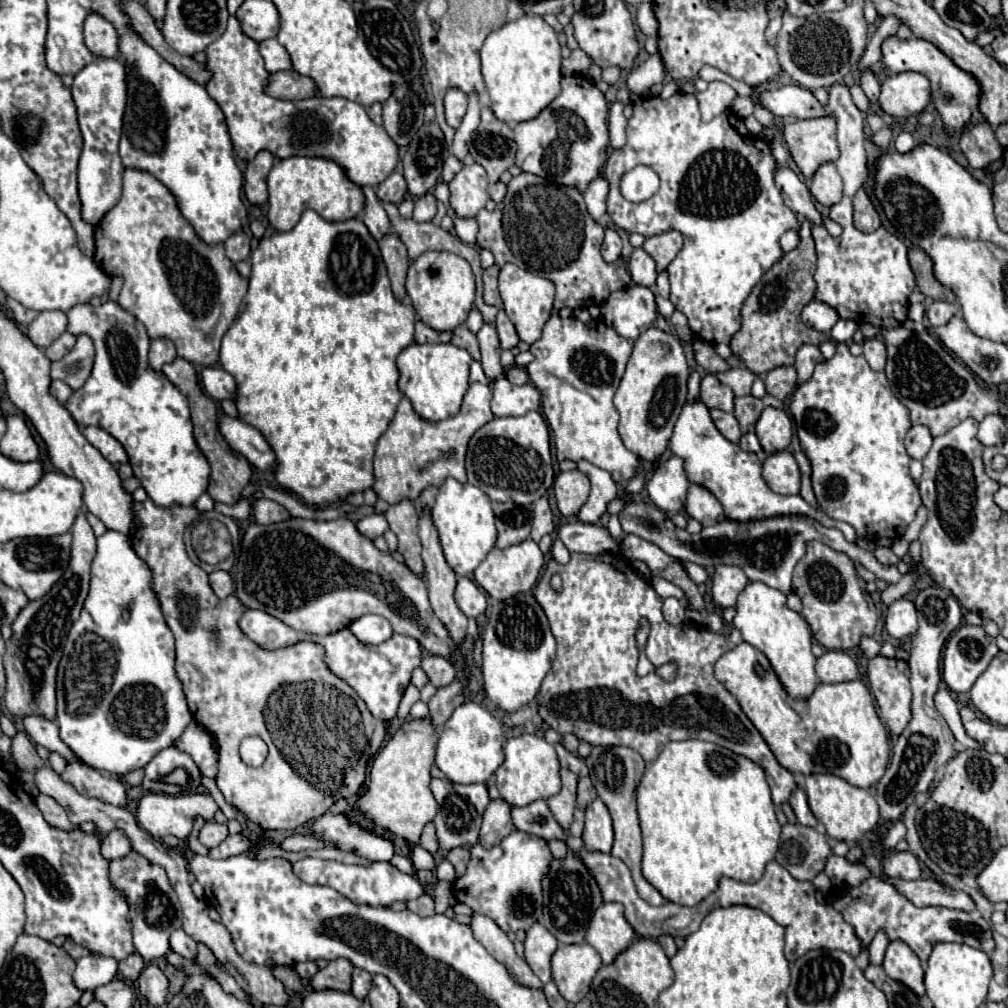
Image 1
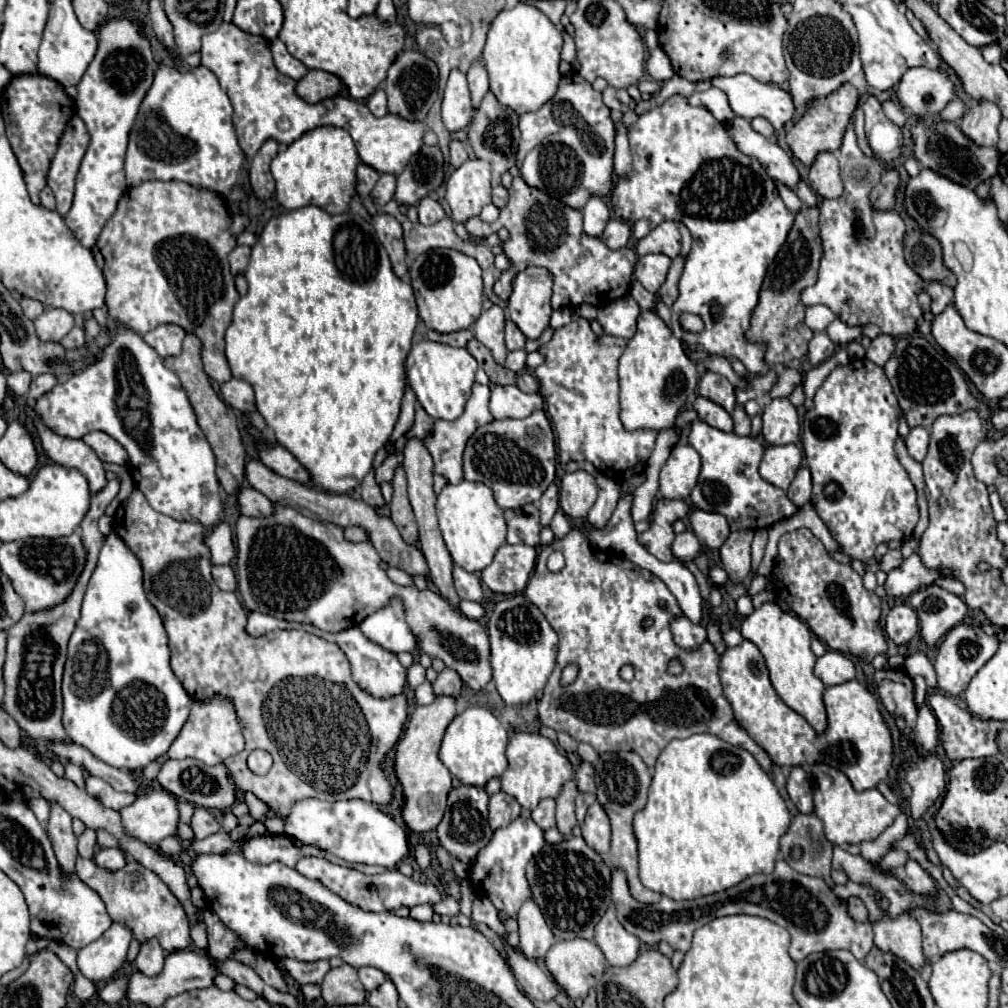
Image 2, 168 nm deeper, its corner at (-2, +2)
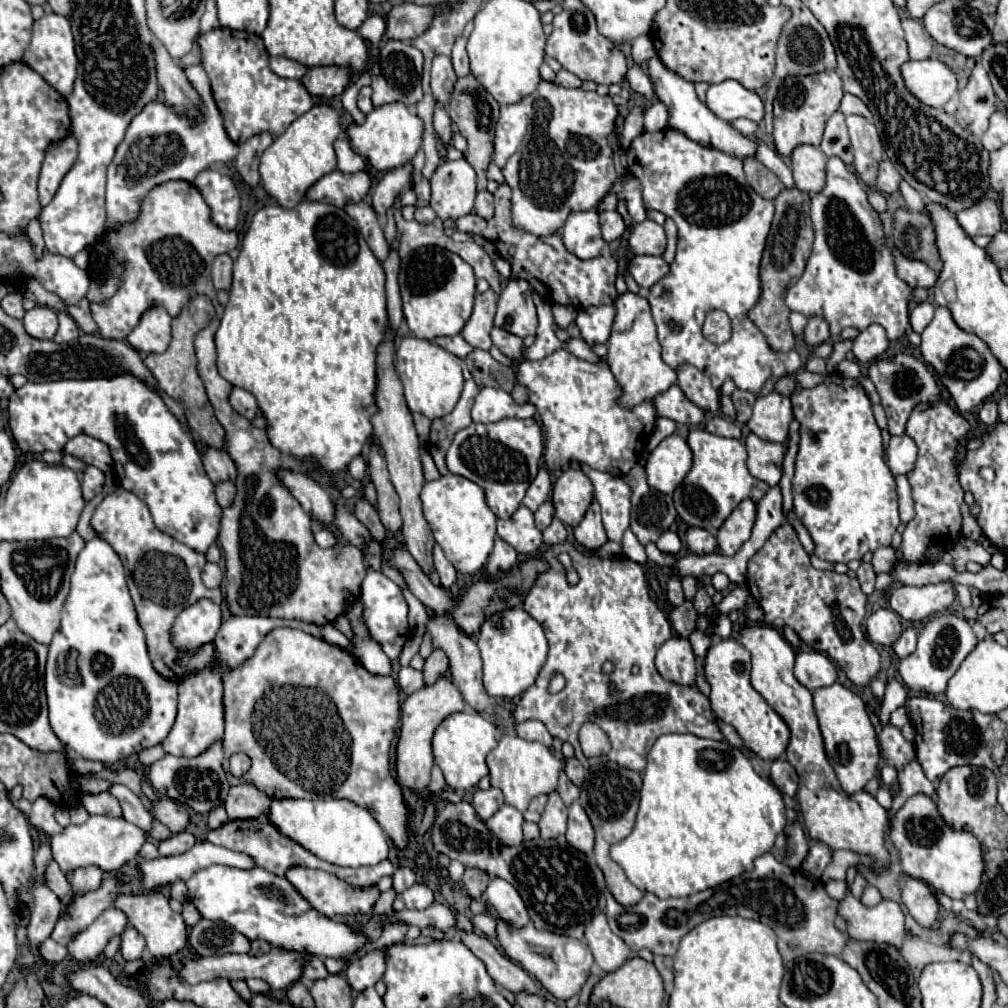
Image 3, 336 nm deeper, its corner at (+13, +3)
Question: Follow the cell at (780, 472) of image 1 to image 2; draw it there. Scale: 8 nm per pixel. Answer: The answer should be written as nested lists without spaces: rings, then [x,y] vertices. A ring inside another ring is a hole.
[[[779,445],[779,447],[767,447],[759,473],[765,481],[779,489],[789,489],[791,481],[797,475],[797,469],[801,465],[801,451],[797,445]]]

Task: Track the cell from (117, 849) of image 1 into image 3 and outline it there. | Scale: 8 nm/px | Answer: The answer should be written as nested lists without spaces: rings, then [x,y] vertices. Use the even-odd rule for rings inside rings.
[[[88,866],[88,868],[78,868],[72,876],[70,876],[70,884],[72,884],[72,898],[82,896],[86,892],[92,892],[100,886],[104,872],[96,866]]]

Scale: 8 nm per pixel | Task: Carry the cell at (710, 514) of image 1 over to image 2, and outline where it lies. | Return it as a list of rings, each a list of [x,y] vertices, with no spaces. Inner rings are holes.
[[[691,509],[689,523],[691,523],[691,529],[695,531],[699,543],[709,547],[709,549],[719,549],[729,535],[727,519],[719,513],[707,513],[703,509]]]

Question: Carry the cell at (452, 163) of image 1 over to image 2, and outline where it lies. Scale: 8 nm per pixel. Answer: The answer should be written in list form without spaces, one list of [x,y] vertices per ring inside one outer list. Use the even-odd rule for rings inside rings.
[[[451,141],[451,159],[449,161],[455,169],[467,161],[467,151],[461,141]]]

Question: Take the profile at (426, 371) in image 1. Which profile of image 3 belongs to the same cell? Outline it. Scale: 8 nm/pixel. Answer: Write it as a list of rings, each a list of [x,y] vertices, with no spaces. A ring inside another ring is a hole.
[[[414,336],[402,338],[396,354],[398,354],[396,368],[404,384],[404,396],[406,396],[408,408],[412,412],[420,412],[428,416],[430,420],[450,414],[460,398],[462,384],[464,384],[460,358],[456,358],[454,354],[450,354],[448,350],[440,348],[430,340],[420,340]]]

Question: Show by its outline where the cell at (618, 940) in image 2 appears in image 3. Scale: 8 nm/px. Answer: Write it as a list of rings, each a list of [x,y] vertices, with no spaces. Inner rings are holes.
[[[600,912],[592,918],[592,922],[586,926],[586,942],[594,954],[594,962],[604,972],[618,970],[630,956],[632,950],[616,936],[606,922],[606,916]]]

